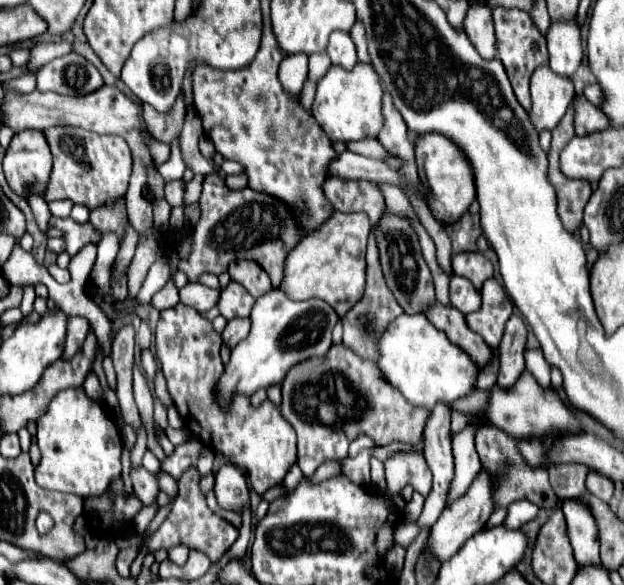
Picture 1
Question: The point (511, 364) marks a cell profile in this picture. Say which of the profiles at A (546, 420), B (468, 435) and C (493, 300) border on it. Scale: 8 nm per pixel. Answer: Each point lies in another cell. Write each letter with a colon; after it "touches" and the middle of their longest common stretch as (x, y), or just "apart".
A: touches (513, 384)
B: apart
C: touches (504, 329)

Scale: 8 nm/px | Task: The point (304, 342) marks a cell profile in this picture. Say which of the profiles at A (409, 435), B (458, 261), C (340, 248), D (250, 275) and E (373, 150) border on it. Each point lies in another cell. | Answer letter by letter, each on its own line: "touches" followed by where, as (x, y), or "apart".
A: touches (304, 361)
B: apart
C: touches (311, 298)
D: touches (264, 293)
E: apart

